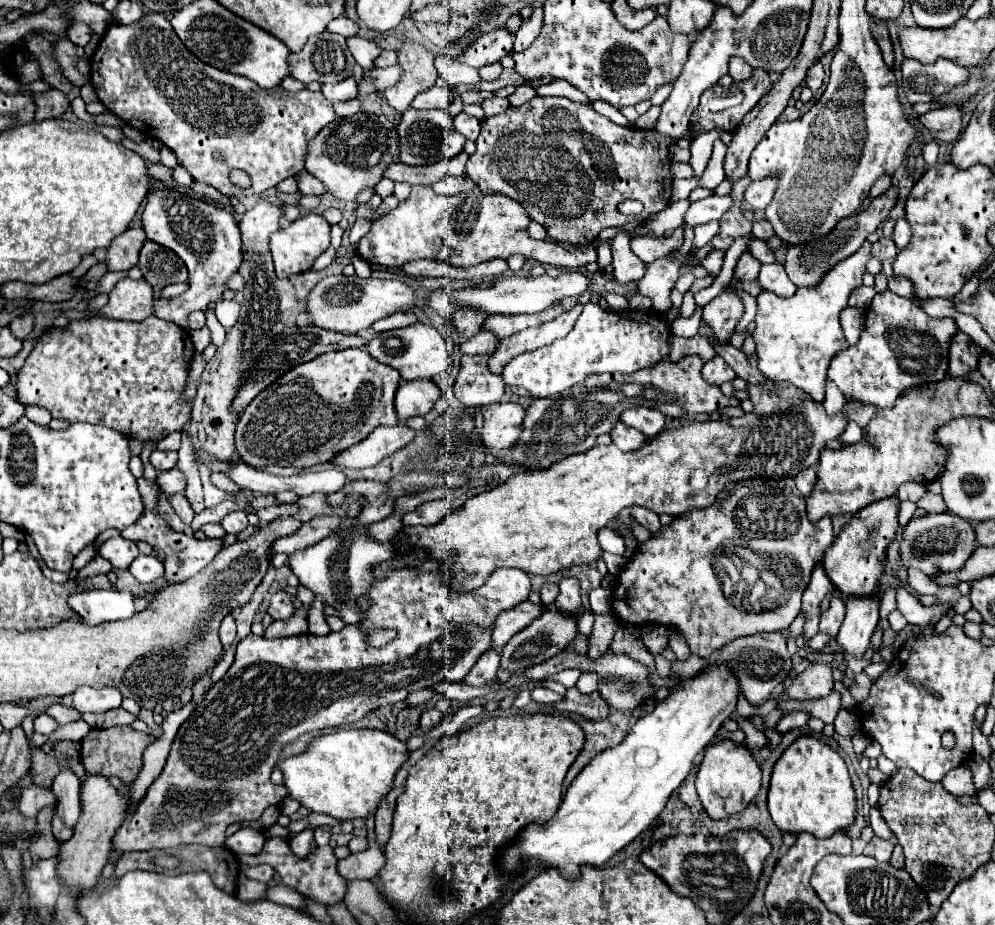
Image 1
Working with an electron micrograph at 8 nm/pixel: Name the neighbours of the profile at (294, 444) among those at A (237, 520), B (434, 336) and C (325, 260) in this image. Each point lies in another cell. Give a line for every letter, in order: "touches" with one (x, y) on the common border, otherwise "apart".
A: apart
B: touches (383, 363)
C: apart

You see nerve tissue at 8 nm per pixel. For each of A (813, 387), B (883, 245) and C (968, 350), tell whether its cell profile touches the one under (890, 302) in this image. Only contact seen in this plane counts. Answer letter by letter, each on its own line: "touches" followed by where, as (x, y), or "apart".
A: touches (831, 360)
B: apart
C: touches (948, 353)

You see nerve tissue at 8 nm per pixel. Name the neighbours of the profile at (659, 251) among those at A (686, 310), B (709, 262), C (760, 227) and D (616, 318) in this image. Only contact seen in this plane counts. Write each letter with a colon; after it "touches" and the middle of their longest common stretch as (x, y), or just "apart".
A: apart
B: apart
C: apart
D: apart

